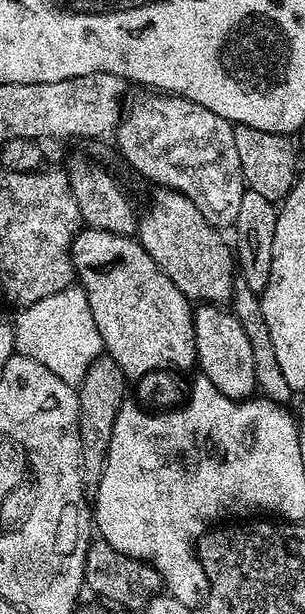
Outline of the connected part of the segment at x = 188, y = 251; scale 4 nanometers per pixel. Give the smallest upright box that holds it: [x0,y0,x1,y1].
[138,188,238,304]

